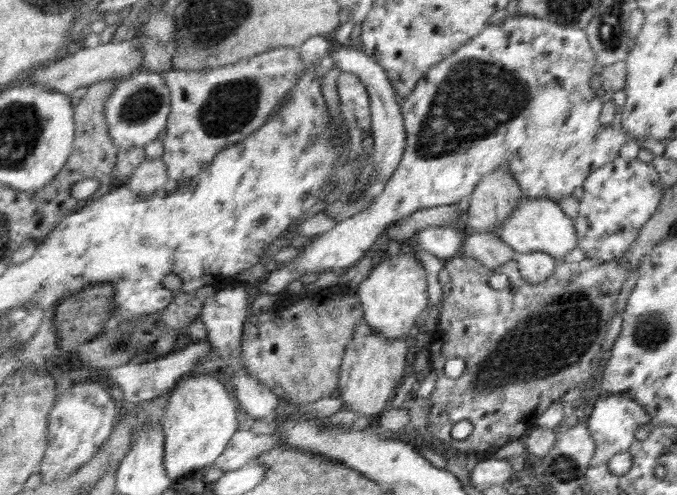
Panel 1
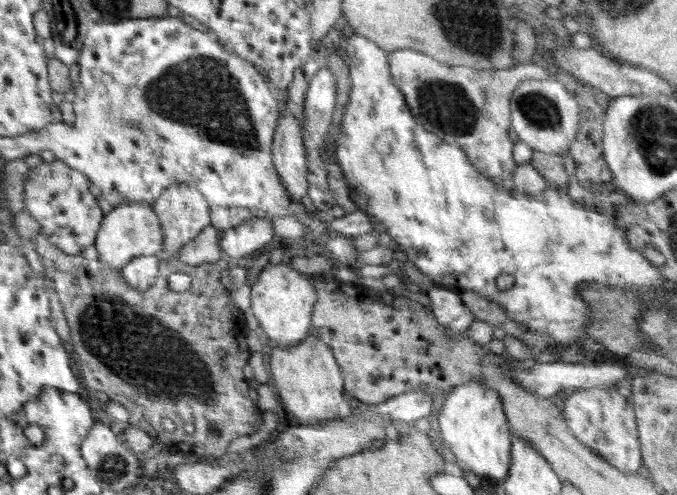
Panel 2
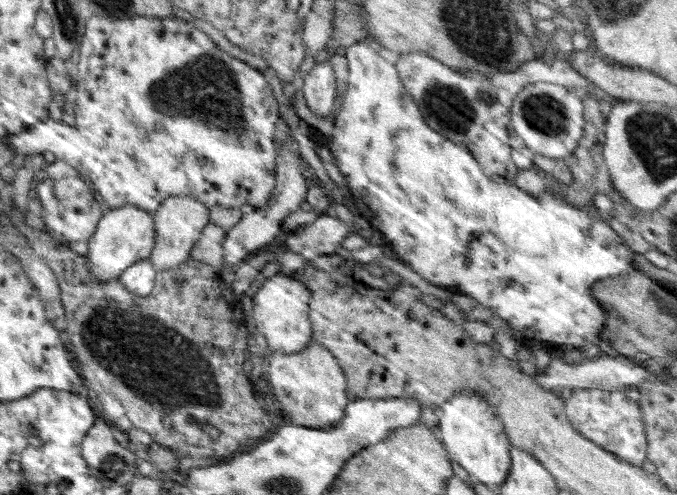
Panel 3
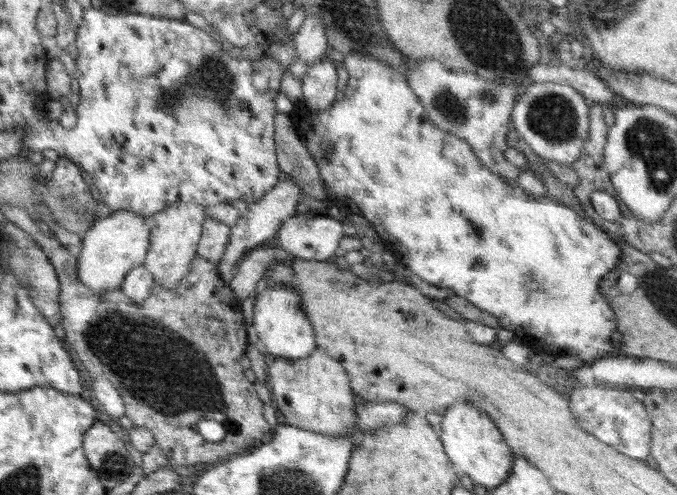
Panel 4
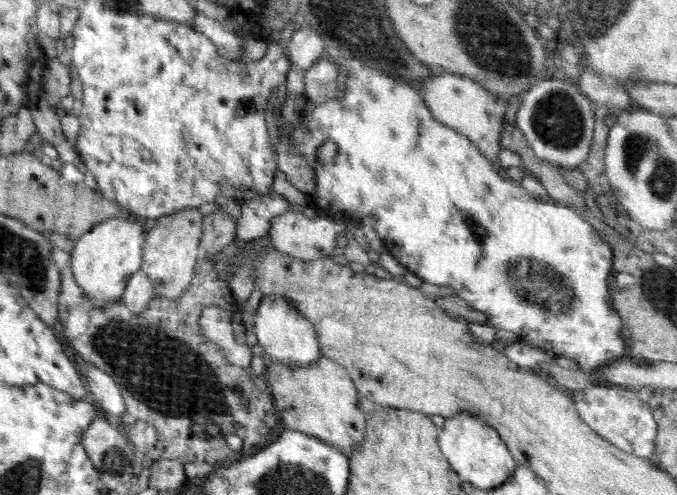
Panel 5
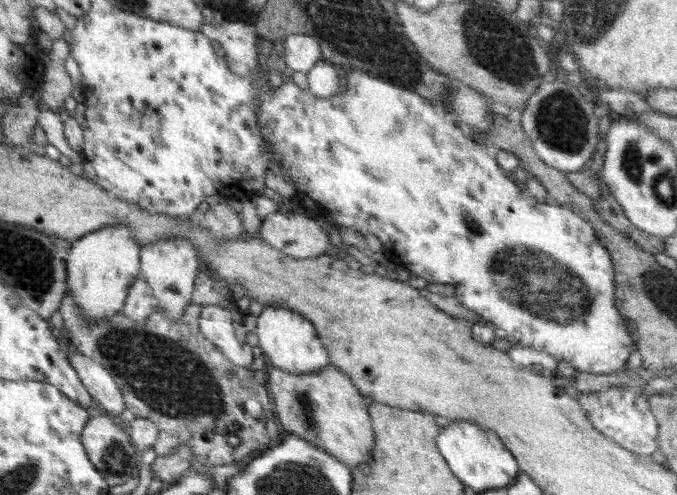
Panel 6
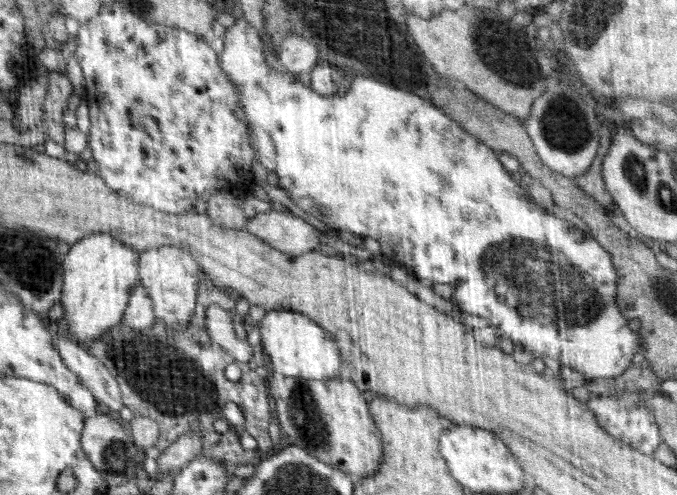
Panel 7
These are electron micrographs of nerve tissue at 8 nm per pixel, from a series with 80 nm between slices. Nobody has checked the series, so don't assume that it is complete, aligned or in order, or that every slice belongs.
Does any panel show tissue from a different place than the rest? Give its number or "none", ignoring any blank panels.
none

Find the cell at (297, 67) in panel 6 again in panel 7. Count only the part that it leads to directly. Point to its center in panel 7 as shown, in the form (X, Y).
(298, 55)

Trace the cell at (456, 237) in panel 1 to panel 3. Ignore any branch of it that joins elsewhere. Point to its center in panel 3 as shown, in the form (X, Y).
(244, 240)

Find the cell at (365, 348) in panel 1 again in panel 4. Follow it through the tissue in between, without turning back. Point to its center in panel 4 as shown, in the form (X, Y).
(312, 393)

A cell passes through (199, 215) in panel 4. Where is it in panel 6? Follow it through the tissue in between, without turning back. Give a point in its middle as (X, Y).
(171, 267)

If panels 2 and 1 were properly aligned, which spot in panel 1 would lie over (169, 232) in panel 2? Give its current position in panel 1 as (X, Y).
(507, 232)

